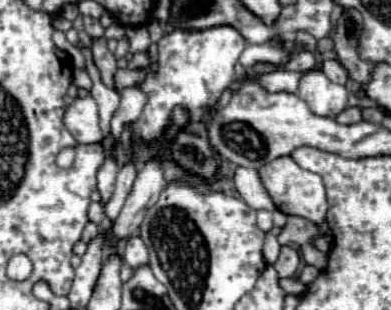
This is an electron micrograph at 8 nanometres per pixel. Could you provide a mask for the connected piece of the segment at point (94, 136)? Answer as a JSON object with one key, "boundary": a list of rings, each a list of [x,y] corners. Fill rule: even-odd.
{"boundary":[[[91,95],[75,99],[65,111],[65,127],[71,131],[77,143],[99,143],[103,139],[97,115],[97,103]]]}

